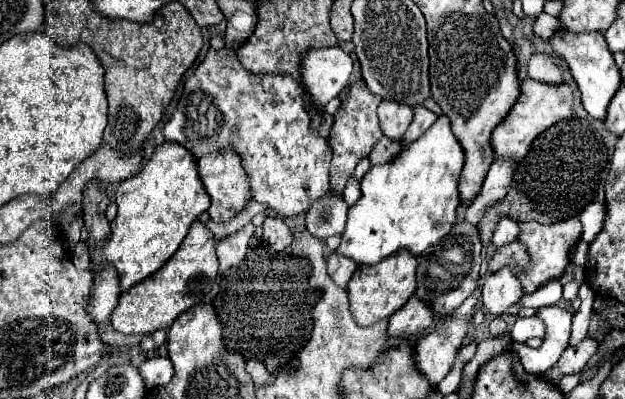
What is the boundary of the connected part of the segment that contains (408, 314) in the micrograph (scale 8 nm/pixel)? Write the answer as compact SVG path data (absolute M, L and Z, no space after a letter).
M413 296L401 310L397 310L389 318L387 336L389 338L413 338L417 334L427 332L433 322L435 322L433 312L429 312L429 308L417 296Z

